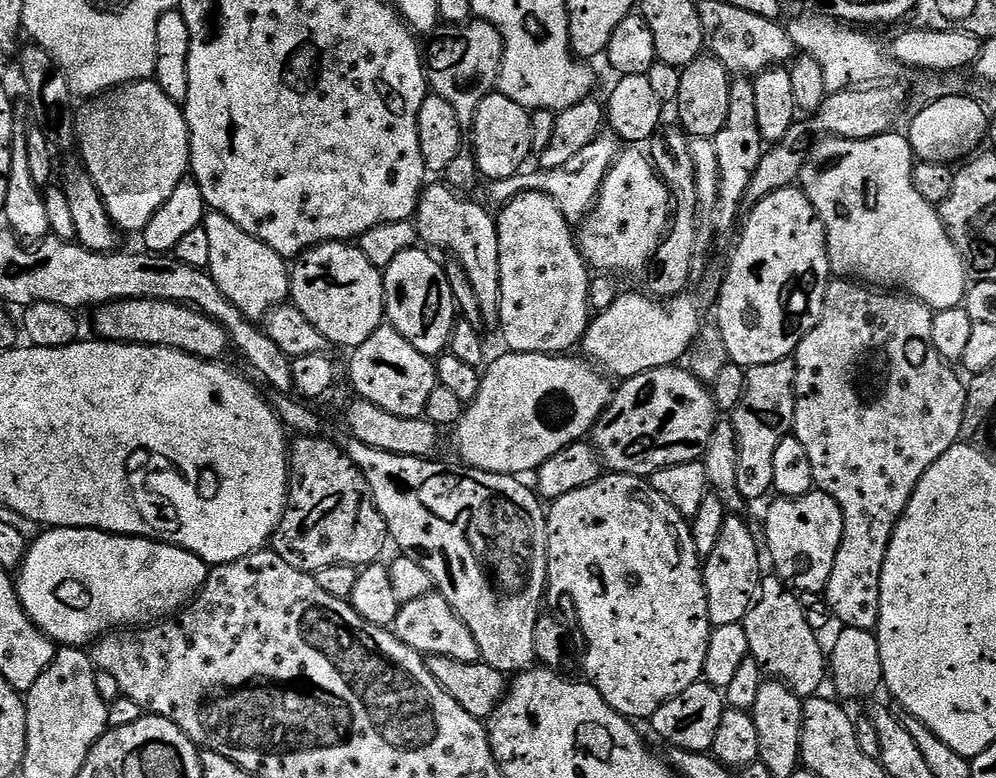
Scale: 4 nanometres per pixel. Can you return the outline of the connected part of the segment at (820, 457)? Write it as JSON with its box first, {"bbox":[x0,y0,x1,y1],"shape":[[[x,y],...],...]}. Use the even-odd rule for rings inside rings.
{"bbox":[792,278,968,632],"shape":[[[836,278],[829,283],[826,290],[826,298],[824,299],[824,309],[822,310],[822,318],[818,322],[818,326],[814,326],[814,330],[810,330],[802,338],[802,342],[796,347],[794,353],[794,359],[796,362],[796,409],[794,410],[794,422],[792,423],[792,432],[798,438],[798,442],[802,442],[802,446],[806,446],[806,458],[810,458],[810,470],[814,470],[814,485],[819,491],[830,494],[830,498],[834,498],[834,502],[838,502],[838,506],[842,510],[844,515],[844,537],[840,543],[840,549],[838,554],[834,558],[834,570],[830,570],[830,582],[825,586],[822,593],[823,599],[828,599],[828,608],[837,616],[841,621],[839,622],[846,628],[857,628],[858,630],[866,630],[867,632],[873,631],[880,617],[880,583],[882,582],[882,566],[886,562],[886,556],[888,554],[888,547],[892,542],[892,535],[896,530],[896,523],[902,518],[902,514],[906,510],[906,506],[910,502],[910,498],[914,494],[914,490],[918,486],[918,482],[922,478],[922,474],[926,474],[926,470],[930,470],[930,466],[934,462],[938,462],[938,458],[942,458],[942,454],[946,454],[946,450],[950,450],[960,440],[960,431],[962,430],[962,418],[964,417],[964,407],[966,406],[966,398],[968,397],[968,389],[965,381],[959,380],[956,377],[956,372],[949,361],[944,360],[938,354],[938,350],[934,350],[934,330],[932,329],[932,317],[934,313],[931,308],[927,308],[925,304],[920,300],[915,300],[913,296],[907,294],[889,294],[884,290],[873,290],[871,287],[865,286],[860,282],[853,282],[851,280],[845,280],[843,278]],[[881,352],[884,355],[884,360],[888,363],[888,377],[884,380],[884,389],[880,392],[880,397],[877,400],[864,400],[864,396],[860,393],[860,388],[856,385],[856,379],[860,376],[860,364],[867,362],[871,356],[876,356]]]}

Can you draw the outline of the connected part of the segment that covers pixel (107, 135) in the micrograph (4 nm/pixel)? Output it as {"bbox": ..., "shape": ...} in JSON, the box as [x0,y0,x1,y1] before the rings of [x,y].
{"bbox":[74,80,191,233],"shape":[[[140,80],[121,85],[85,104],[74,114],[76,136],[80,144],[79,157],[91,176],[95,188],[102,194],[107,212],[116,227],[125,233],[142,232],[150,218],[170,198],[175,186],[187,175],[191,165],[188,124],[181,105],[166,97],[165,91],[154,80]]]}

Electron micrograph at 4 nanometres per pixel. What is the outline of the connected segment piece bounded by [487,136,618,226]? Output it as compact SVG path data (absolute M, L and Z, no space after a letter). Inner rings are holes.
M600 136L590 146L586 146L586 150L582 150L581 154L570 158L570 162L566 162L566 166L560 167L556 171L525 171L516 173L508 180L491 181L487 185L488 196L496 203L496 206L503 206L524 192L544 192L562 210L563 217L566 218L568 224L578 226L591 212L601 182L618 154L618 147L616 148L614 143L616 142L611 137Z

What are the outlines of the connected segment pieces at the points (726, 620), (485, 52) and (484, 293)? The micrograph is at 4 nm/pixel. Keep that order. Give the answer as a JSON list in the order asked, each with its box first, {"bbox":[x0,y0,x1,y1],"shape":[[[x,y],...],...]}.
[{"bbox":[702,515,762,628],"shape":[[[729,515],[714,550],[702,564],[708,599],[708,621],[713,628],[744,623],[760,591],[760,552],[762,556],[761,545],[760,548],[756,545],[756,536],[748,529],[747,522]]]},{"bbox":[426,18,504,126],"shape":[[[475,18],[466,24],[441,27],[432,38],[432,45],[426,48],[429,89],[454,106],[454,114],[458,114],[462,126],[471,126],[476,120],[478,106],[497,87],[504,57],[504,39],[493,24]]]},{"bbox":[414,183,502,330],"shape":[[[429,183],[420,193],[420,205],[416,207],[414,223],[419,239],[425,245],[433,244],[428,246],[449,252],[452,255],[449,257],[466,270],[474,286],[474,294],[478,294],[478,302],[484,315],[484,328],[496,330],[500,326],[500,303],[502,302],[497,217],[493,213],[491,216],[482,205],[468,199],[472,198],[461,194],[457,189],[448,187],[447,183]]]}]

